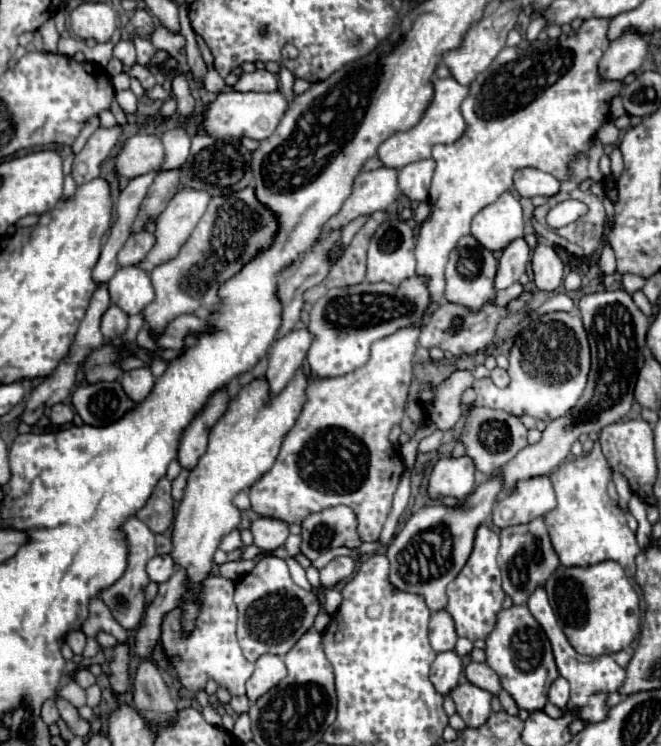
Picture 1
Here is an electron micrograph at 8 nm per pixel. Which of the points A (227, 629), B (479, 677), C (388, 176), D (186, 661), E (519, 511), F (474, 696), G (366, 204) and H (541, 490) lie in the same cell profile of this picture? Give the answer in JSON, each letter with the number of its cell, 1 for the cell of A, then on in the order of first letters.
{"A":1,"B":2,"C":3,"D":1,"E":4,"F":5,"G":3,"H":4}

